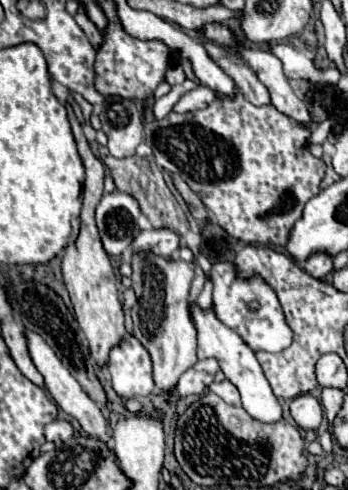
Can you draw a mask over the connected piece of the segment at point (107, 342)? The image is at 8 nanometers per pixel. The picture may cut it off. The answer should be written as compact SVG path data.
M69 107L67 111L69 111L69 123L73 129L73 137L75 137L83 167L85 167L85 183L83 183L81 231L79 231L77 241L73 243L73 253L69 253L69 257L63 257L63 283L69 291L69 297L71 297L71 303L75 309L75 319L89 343L93 361L97 363L97 367L105 367L109 361L109 351L113 347L117 347L117 343L121 343L121 339L125 339L125 335L127 335L125 325L123 325L123 311L121 311L121 303L119 303L119 289L117 289L119 281L113 273L109 255L105 253L101 239L97 235L97 227L95 227L95 207L99 205L99 201L103 197L105 165L91 151L91 147L83 135L83 129L73 115L73 109Z

